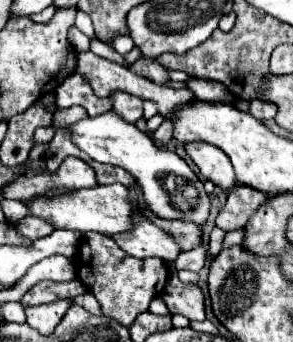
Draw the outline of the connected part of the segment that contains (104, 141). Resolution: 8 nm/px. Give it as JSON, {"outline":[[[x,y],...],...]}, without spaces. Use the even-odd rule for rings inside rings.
{"outline":[[[107,112],[107,114],[99,114],[95,118],[83,118],[71,126],[65,126],[71,134],[71,140],[73,144],[87,152],[95,162],[101,162],[101,164],[111,164],[111,166],[119,166],[119,168],[125,168],[127,172],[131,172],[135,176],[135,180],[139,182],[141,190],[143,190],[143,200],[147,204],[147,208],[151,212],[155,212],[157,216],[161,218],[167,218],[167,220],[175,220],[175,218],[183,218],[183,220],[191,220],[199,226],[205,226],[207,222],[207,216],[209,216],[209,196],[205,194],[203,190],[203,182],[195,176],[195,172],[187,166],[187,162],[183,158],[179,158],[175,152],[163,148],[163,146],[157,146],[153,144],[153,140],[141,132],[135,124],[131,122],[125,122],[117,112]],[[173,174],[173,176],[181,176],[185,178],[189,184],[193,184],[197,190],[199,190],[199,202],[197,206],[191,210],[191,212],[181,212],[177,210],[171,202],[169,202],[169,194],[165,192],[163,188],[163,180]]]}

